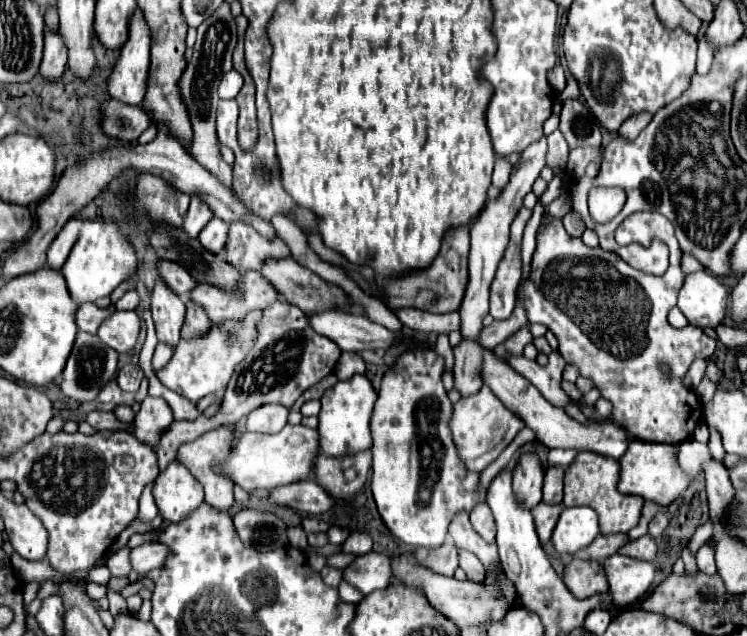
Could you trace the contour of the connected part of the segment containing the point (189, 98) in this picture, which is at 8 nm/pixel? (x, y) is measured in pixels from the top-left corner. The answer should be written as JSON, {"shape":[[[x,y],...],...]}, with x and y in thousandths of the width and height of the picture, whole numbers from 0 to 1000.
{"shape":[[[299,5],[280,30],[274,30],[264,46],[264,64],[258,74],[258,86],[240,124],[240,149],[248,162],[248,171],[253,178],[253,190],[258,200],[258,215],[253,222],[256,247],[264,250],[272,263],[277,263],[290,281],[309,294],[309,263],[299,253],[293,237],[293,219],[288,203],[288,184],[290,184],[290,162],[293,162],[293,127],[296,121],[312,108],[309,86],[312,74],[317,68],[317,36],[309,24],[307,5]]]}

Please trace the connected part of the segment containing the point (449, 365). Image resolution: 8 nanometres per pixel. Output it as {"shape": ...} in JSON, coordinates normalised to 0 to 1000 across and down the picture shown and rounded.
{"shape":[[[588,527],[581,546],[581,550],[594,564],[596,579],[594,583],[606,583],[608,575],[608,558],[606,549],[602,542],[601,531],[598,527]]]}

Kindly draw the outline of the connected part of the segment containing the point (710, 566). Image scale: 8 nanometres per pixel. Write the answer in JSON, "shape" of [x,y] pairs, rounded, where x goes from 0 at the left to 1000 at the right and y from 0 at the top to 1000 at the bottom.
{"shape":[[[941,857],[938,863],[936,863],[936,869],[933,869],[933,892],[938,901],[944,901],[944,904],[957,904],[957,879],[954,879],[954,866],[946,860],[946,857]]]}

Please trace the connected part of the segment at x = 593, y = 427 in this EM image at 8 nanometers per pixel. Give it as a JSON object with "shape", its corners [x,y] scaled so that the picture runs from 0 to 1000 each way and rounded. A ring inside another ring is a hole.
{"shape":[[[649,549],[647,552],[647,574],[644,574],[644,596],[647,605],[655,608],[665,627],[684,646],[689,649],[697,662],[703,662],[703,668],[716,681],[716,697],[732,703],[732,706],[772,706],[772,709],[794,709],[810,719],[821,719],[821,722],[831,722],[842,703],[842,684],[821,668],[821,665],[772,665],[770,659],[764,659],[754,643],[738,637],[724,618],[722,612],[705,599],[703,593],[697,593],[692,583],[687,583],[676,568],[671,568],[660,552]]]}

